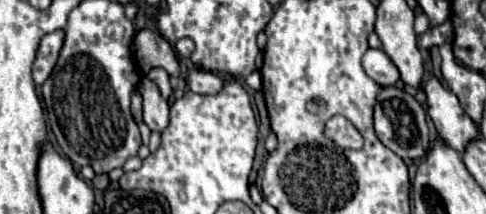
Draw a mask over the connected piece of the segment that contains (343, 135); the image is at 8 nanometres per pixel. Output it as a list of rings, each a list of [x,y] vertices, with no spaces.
[[[336,115],[326,121],[324,135],[342,149],[356,149],[358,151],[364,147],[364,137],[360,135],[360,131],[342,115]]]

